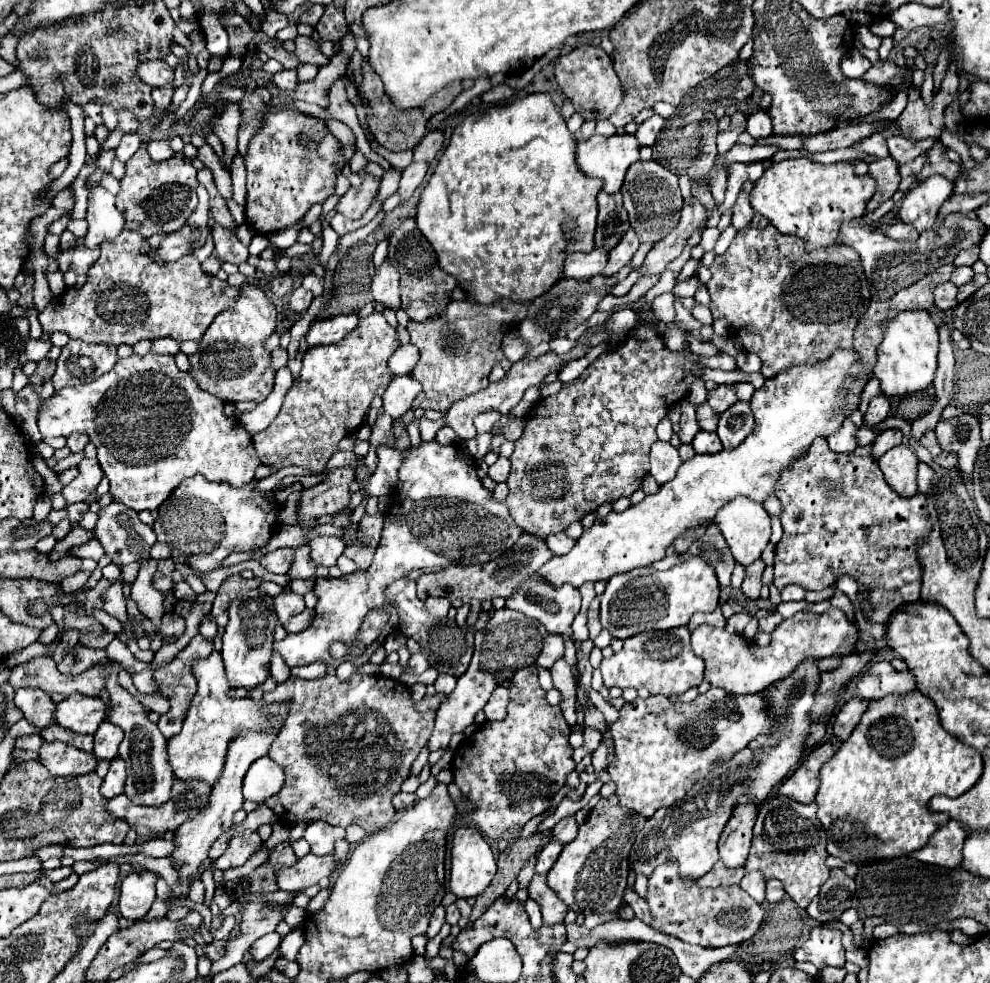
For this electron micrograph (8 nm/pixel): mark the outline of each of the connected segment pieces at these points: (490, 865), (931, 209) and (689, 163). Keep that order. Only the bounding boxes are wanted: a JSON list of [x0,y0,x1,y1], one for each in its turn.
[[451,827,495,899],[899,175,953,233],[651,123,717,183]]

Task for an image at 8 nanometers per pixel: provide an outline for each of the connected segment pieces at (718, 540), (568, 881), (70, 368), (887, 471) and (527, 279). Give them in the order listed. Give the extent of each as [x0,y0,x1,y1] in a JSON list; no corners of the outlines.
[[683,523,735,587],[547,797,645,913],[53,339,117,391],[877,445,917,497],[417,93,603,305]]

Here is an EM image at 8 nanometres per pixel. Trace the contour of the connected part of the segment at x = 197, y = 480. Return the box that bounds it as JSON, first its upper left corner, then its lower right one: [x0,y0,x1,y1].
[153,475,275,573]

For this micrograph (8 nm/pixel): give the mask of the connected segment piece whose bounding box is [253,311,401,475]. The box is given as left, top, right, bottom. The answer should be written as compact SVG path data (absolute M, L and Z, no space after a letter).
M375 311L339 343L307 349L299 379L287 391L279 415L267 429L253 435L261 463L273 471L297 465L313 475L323 473L329 457L339 451L339 441L365 423L371 399L383 395L393 379L387 361L399 345L397 331Z

